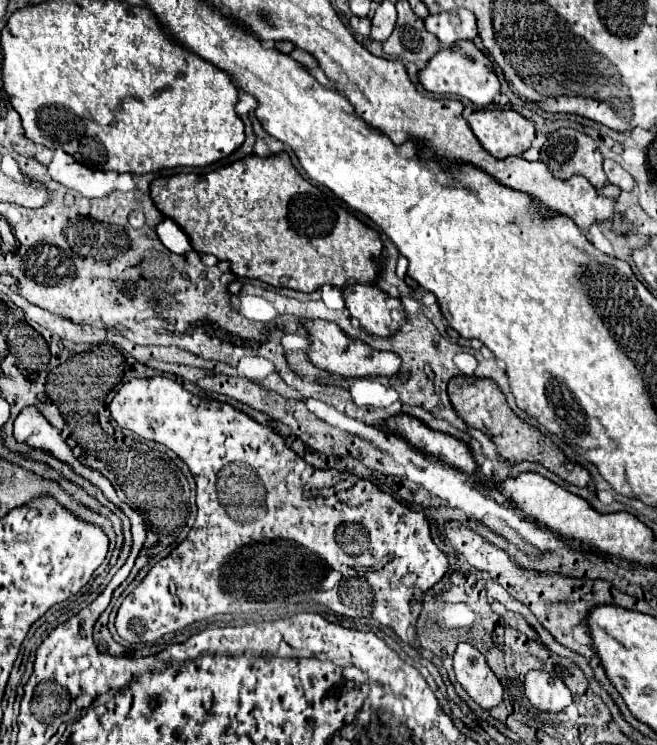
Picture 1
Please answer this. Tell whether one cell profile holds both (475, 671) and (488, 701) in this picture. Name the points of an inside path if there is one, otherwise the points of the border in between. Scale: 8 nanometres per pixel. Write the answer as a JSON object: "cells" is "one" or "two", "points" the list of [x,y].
{"cells":"one","points":[[478,686]]}

